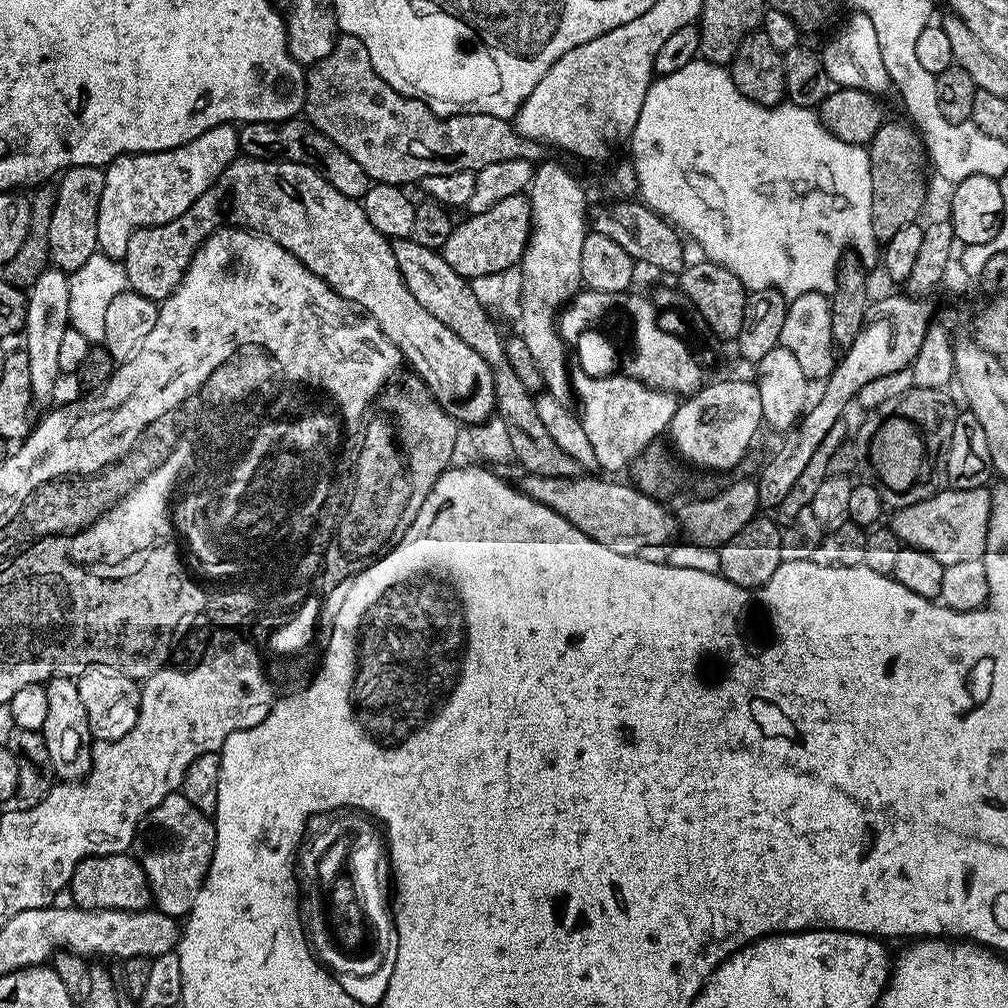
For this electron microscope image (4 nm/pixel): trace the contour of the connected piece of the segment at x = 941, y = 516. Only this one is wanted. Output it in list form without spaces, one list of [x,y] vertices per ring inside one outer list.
[[[987,487],[964,491],[944,488],[922,502],[897,509],[890,527],[901,543],[934,554],[944,566],[981,560],[987,553],[991,505],[991,491]]]

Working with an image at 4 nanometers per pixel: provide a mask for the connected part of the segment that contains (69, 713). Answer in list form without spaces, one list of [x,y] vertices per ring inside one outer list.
[[[54,676],[44,684],[48,708],[44,711],[44,741],[50,753],[53,773],[61,781],[79,782],[92,768],[92,745],[94,743],[85,707],[78,694],[76,680],[70,676]]]

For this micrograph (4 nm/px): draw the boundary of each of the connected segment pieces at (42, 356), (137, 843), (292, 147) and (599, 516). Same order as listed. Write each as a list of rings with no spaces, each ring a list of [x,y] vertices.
[[[50,266],[34,282],[34,286],[27,289],[28,305],[26,306],[26,322],[22,333],[23,351],[30,358],[30,388],[32,399],[37,405],[53,403],[52,395],[56,392],[56,383],[62,380],[58,370],[58,349],[61,344],[62,334],[68,329],[68,306],[70,292],[68,290],[68,276],[59,268]]]
[[[178,790],[171,792],[154,810],[150,810],[136,826],[131,851],[148,879],[154,908],[164,915],[187,917],[208,877],[216,845],[213,817],[198,810]]]
[[[293,118],[275,122],[263,120],[253,124],[241,123],[238,131],[240,152],[243,155],[259,160],[285,160],[298,162],[302,166],[310,166],[310,170],[322,174],[322,178],[326,178],[326,182],[330,182],[330,186],[334,186],[338,194],[346,194],[346,198],[351,200],[363,201],[368,189],[374,183],[366,174],[366,170],[362,170],[362,166],[358,166],[358,162],[354,162],[354,158],[350,158],[350,154],[346,154],[342,146],[338,146],[338,142],[322,134],[322,130],[309,124],[307,119]]]
[[[529,472],[521,477],[521,480],[518,480],[520,491],[526,493],[530,498],[534,498],[536,502],[542,502],[542,506],[550,506],[550,510],[554,510],[554,514],[562,514],[562,518],[566,518],[566,522],[570,522],[575,528],[582,530],[582,534],[586,534],[594,542],[602,542],[602,546],[614,550],[614,554],[639,556],[647,553],[647,548],[660,548],[663,544],[670,543],[675,538],[676,532],[678,536],[678,520],[673,509],[671,512],[664,505],[667,503],[661,502],[657,497],[646,495],[631,483],[619,484],[616,481],[619,479],[616,478],[599,480],[596,474],[550,478]]]

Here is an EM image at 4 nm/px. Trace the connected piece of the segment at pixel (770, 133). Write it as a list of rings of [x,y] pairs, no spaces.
[[[703,58],[692,60],[690,66],[674,74],[653,79],[646,94],[646,102],[642,102],[642,114],[638,114],[638,126],[634,126],[630,141],[630,161],[637,172],[639,199],[675,225],[689,241],[692,239],[708,255],[705,257],[711,263],[721,264],[723,268],[730,270],[743,282],[749,293],[776,288],[788,302],[799,295],[810,294],[811,291],[831,294],[836,290],[837,265],[849,249],[854,250],[864,266],[871,266],[878,260],[878,241],[872,225],[872,183],[868,149],[862,144],[842,142],[842,138],[830,134],[830,130],[820,123],[820,117],[813,109],[781,102],[775,108],[765,110],[759,104],[750,102],[750,98],[743,96],[738,86],[734,86],[729,80],[729,73],[721,65],[709,64]]]

